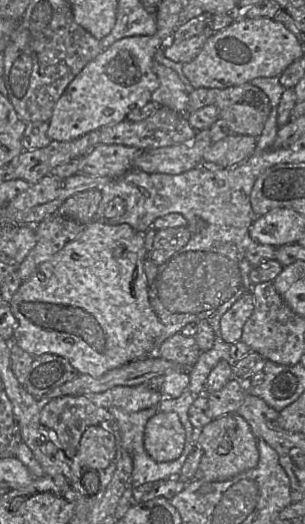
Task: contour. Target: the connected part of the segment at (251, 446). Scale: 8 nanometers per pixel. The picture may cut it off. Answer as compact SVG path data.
M237 413L213 419L197 434L197 444L202 449L198 477L204 481L224 481L257 466L259 462L258 439L249 423Z

